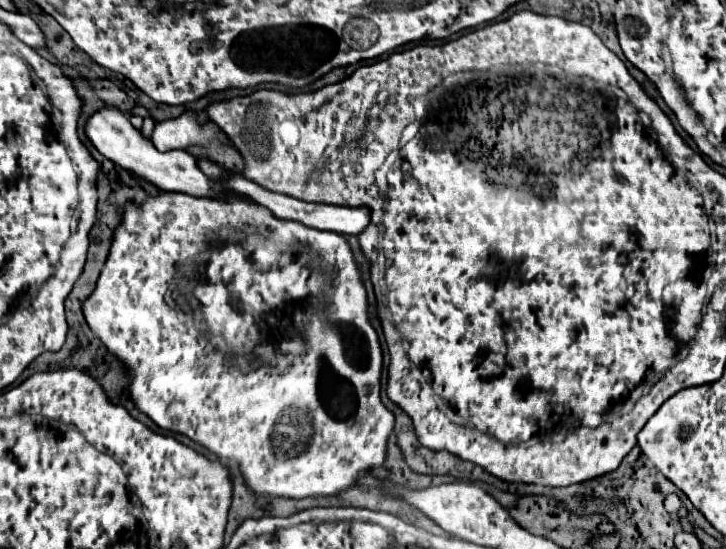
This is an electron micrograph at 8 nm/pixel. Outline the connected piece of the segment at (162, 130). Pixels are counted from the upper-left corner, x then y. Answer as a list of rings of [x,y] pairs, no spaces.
[[[184,112],[180,118],[158,122],[150,137],[156,150],[170,152],[176,148],[186,148],[192,144],[206,144],[220,140],[222,144],[230,144],[230,140],[224,136],[224,132],[210,122],[208,126],[198,126],[194,112]]]

